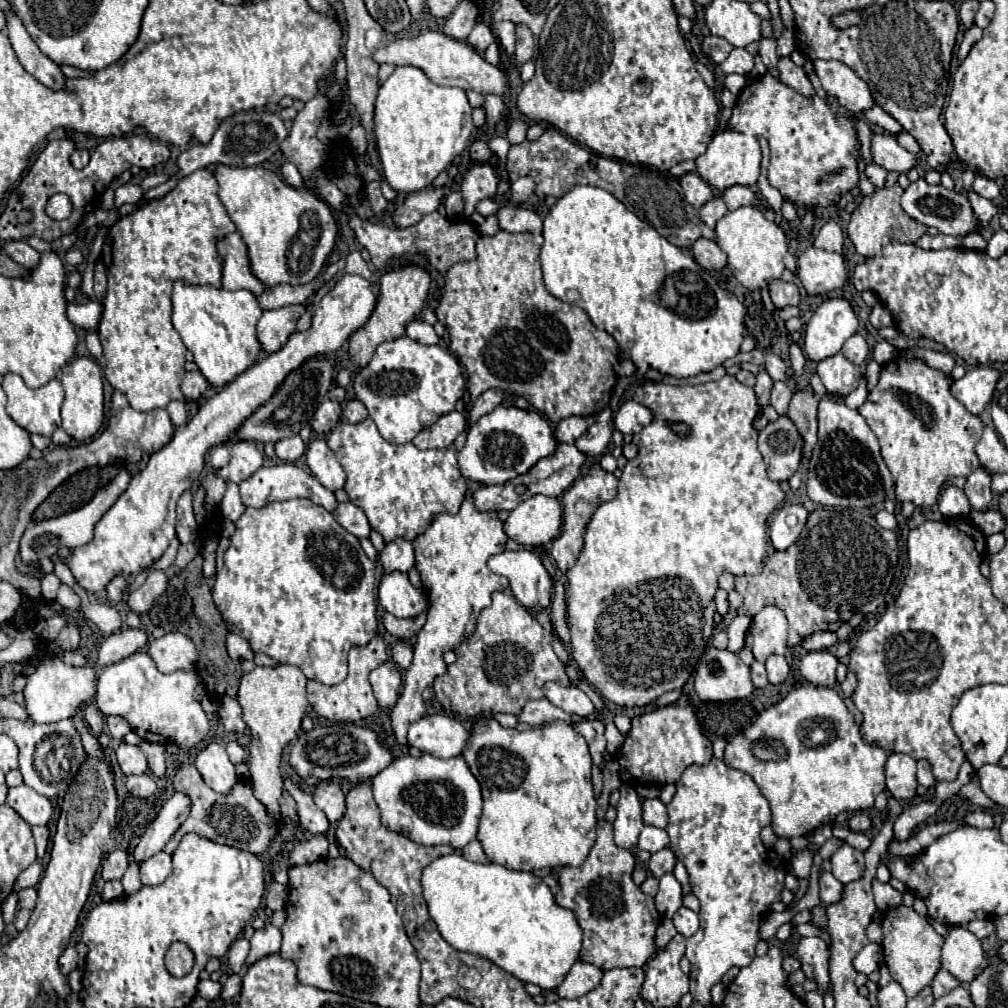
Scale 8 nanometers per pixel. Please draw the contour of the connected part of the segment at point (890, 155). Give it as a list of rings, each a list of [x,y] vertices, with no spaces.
[[[872,133],[872,159],[888,171],[908,173],[916,165],[916,157],[902,149],[888,133]]]

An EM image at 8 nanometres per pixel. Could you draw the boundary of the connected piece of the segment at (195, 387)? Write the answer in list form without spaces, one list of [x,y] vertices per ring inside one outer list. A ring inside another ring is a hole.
[[[188,371],[182,379],[182,393],[186,401],[196,401],[208,389],[208,381],[202,377],[200,371]]]

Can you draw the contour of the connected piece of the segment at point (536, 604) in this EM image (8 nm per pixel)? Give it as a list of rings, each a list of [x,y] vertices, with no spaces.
[[[504,551],[498,553],[494,557],[490,557],[488,567],[498,573],[508,577],[510,581],[510,589],[514,593],[514,597],[518,599],[520,605],[524,605],[528,611],[546,611],[550,607],[550,599],[552,599],[552,579],[546,575],[546,569],[540,561],[538,555],[530,553],[530,551]]]

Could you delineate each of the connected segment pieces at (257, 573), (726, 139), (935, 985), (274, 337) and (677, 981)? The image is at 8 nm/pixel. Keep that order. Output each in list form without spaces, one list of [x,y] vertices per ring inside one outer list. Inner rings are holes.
[[[288,499],[288,501],[280,501],[280,503],[270,503],[264,505],[262,509],[244,509],[242,517],[236,521],[236,531],[230,537],[230,547],[224,553],[224,569],[216,573],[216,583],[212,589],[212,597],[216,607],[222,613],[222,619],[226,621],[228,629],[232,633],[238,633],[250,643],[252,651],[262,651],[266,655],[270,655],[274,661],[280,663],[292,663],[296,667],[300,667],[304,671],[304,675],[308,679],[320,681],[324,685],[338,685],[346,679],[348,675],[348,651],[354,645],[366,645],[378,631],[378,621],[376,621],[376,601],[374,601],[374,563],[366,557],[366,553],[362,553],[362,547],[358,545],[358,539],[348,533],[346,529],[342,529],[336,519],[332,517],[332,513],[328,513],[326,509],[322,509],[320,505],[314,505],[310,499]]]
[[[718,131],[710,141],[706,153],[696,159],[696,171],[704,181],[708,181],[708,185],[724,191],[726,187],[732,185],[756,187],[760,177],[760,163],[762,163],[762,149],[754,135],[738,131]]]
[[[940,969],[940,971],[936,973],[934,981],[932,981],[932,991],[934,991],[934,997],[938,999],[938,997],[948,995],[952,989],[956,989],[956,987],[960,987],[960,985],[964,985],[964,983],[958,981],[958,979],[956,979],[952,973],[948,973],[946,969]]]
[[[286,305],[286,307],[280,307],[280,309],[266,309],[258,321],[258,341],[262,343],[262,347],[268,351],[268,353],[274,353],[278,351],[286,341],[288,337],[294,333],[296,329],[296,321],[306,313],[306,305]]]
[[[674,935],[666,949],[660,949],[644,965],[644,985],[640,997],[652,1007],[676,1007],[680,997],[688,993],[688,977],[680,969],[680,957],[684,955],[686,939]]]

